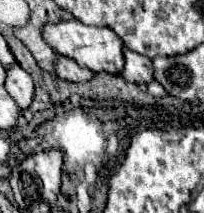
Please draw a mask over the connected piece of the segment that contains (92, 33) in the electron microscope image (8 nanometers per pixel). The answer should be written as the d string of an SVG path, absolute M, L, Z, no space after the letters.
M76 19L60 21L44 27L44 39L52 45L52 49L56 49L58 55L72 57L78 65L84 65L94 73L106 71L106 73L118 75L124 69L124 41L110 27L84 25Z

